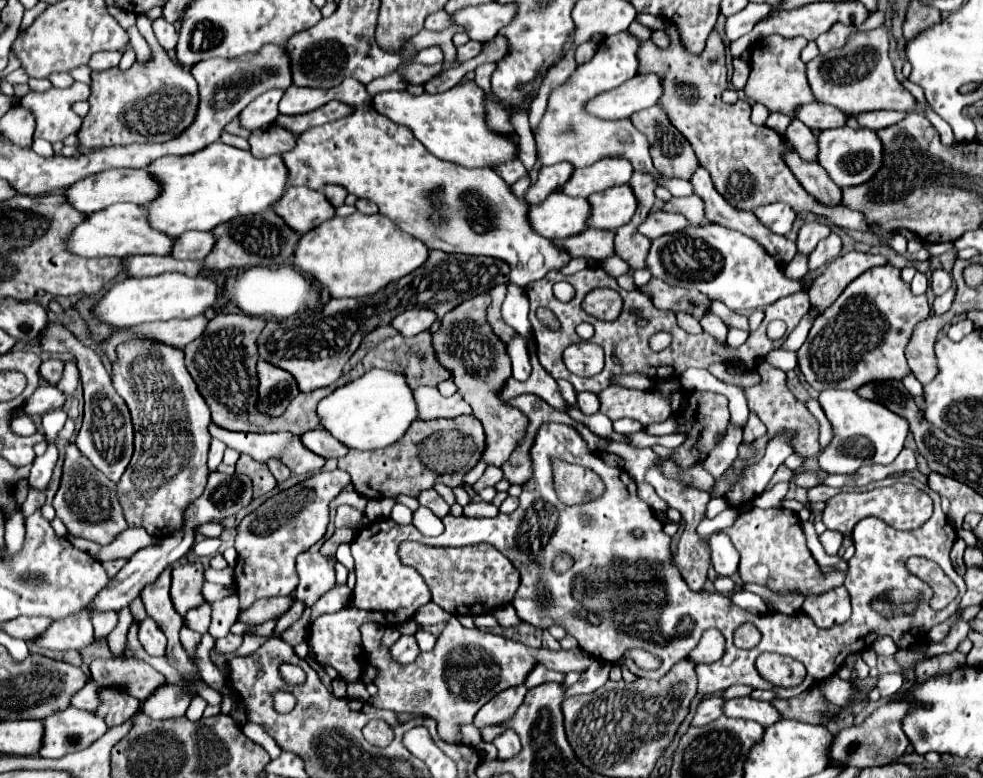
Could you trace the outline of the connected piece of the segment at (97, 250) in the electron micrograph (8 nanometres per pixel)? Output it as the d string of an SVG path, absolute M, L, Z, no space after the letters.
M118 203L88 215L66 239L66 249L78 257L126 257L126 255L168 255L172 239L156 233L146 221L146 209L140 205Z

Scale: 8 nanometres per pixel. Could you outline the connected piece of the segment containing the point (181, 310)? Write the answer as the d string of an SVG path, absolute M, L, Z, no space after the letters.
M162 273L144 279L124 279L116 283L94 307L94 317L110 327L132 327L148 321L188 319L214 305L218 285L206 277L184 277L182 273Z

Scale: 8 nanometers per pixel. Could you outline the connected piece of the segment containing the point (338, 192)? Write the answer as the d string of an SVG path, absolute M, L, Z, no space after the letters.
M328 185L328 187L324 187L324 195L326 195L326 199L332 203L332 207L338 209L338 207L344 203L344 197L346 197L348 193L346 193L346 189L340 189L340 187L336 187L336 185Z

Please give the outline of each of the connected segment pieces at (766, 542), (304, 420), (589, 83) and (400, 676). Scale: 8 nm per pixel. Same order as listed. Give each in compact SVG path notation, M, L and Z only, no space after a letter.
M750 509L738 515L736 523L724 533L732 539L736 551L740 553L738 575L742 581L754 581L766 585L770 591L794 593L800 591L804 599L818 597L830 589L836 589L844 583L844 573L822 573L810 549L806 547L806 537L800 527L798 513L790 509Z
M218 313L204 329L204 337L194 339L192 343L184 345L184 359L186 369L192 375L192 379L198 385L200 395L208 403L212 411L212 421L228 431L244 431L244 433L272 433L272 431L288 431L294 435L304 435L306 431L312 431L320 425L316 415L316 405L322 397L330 395L334 387L346 385L356 377L364 375L364 365L356 365L348 375L340 377L336 385L316 389L312 393L300 393L288 409L280 417L264 417L262 413L256 413L256 337L260 335L260 329L264 329L266 321L260 317L250 317L244 313L238 315L222 315Z
M626 31L606 37L604 43L600 43L592 61L578 65L576 71L572 73L572 77L564 85L560 85L558 89L552 91L550 101L548 101L548 109L546 109L542 123L534 135L538 157L540 157L542 165L554 165L558 161L568 161L574 167L590 167L592 163L600 161L602 157L620 155L632 163L634 171L652 175L652 179L660 187L666 187L674 197L692 195L692 187L688 181L678 179L678 177L664 177L652 165L652 157L648 153L648 141L638 129L634 129L630 119L598 121L596 117L590 117L588 113L584 113L584 103L588 99L592 99L596 93L612 89L612 87L616 87L616 85L620 85L636 75L636 67L638 67L636 49L638 49L638 45L640 45L640 41L630 37Z
M456 617L446 623L446 629L436 641L436 647L428 653L420 653L412 665L402 665L390 657L390 649L382 647L382 627L364 625L362 643L368 653L370 663L378 669L374 685L378 693L370 703L378 709L404 711L412 715L432 717L438 723L438 735L444 743L462 743L460 727L472 723L478 709L490 701L494 695L508 687L522 685L526 675L538 665L544 663L554 671L582 671L592 663L580 647L570 651L550 651L550 649L532 649L518 641L510 641L500 635L492 635L480 629L466 629Z

